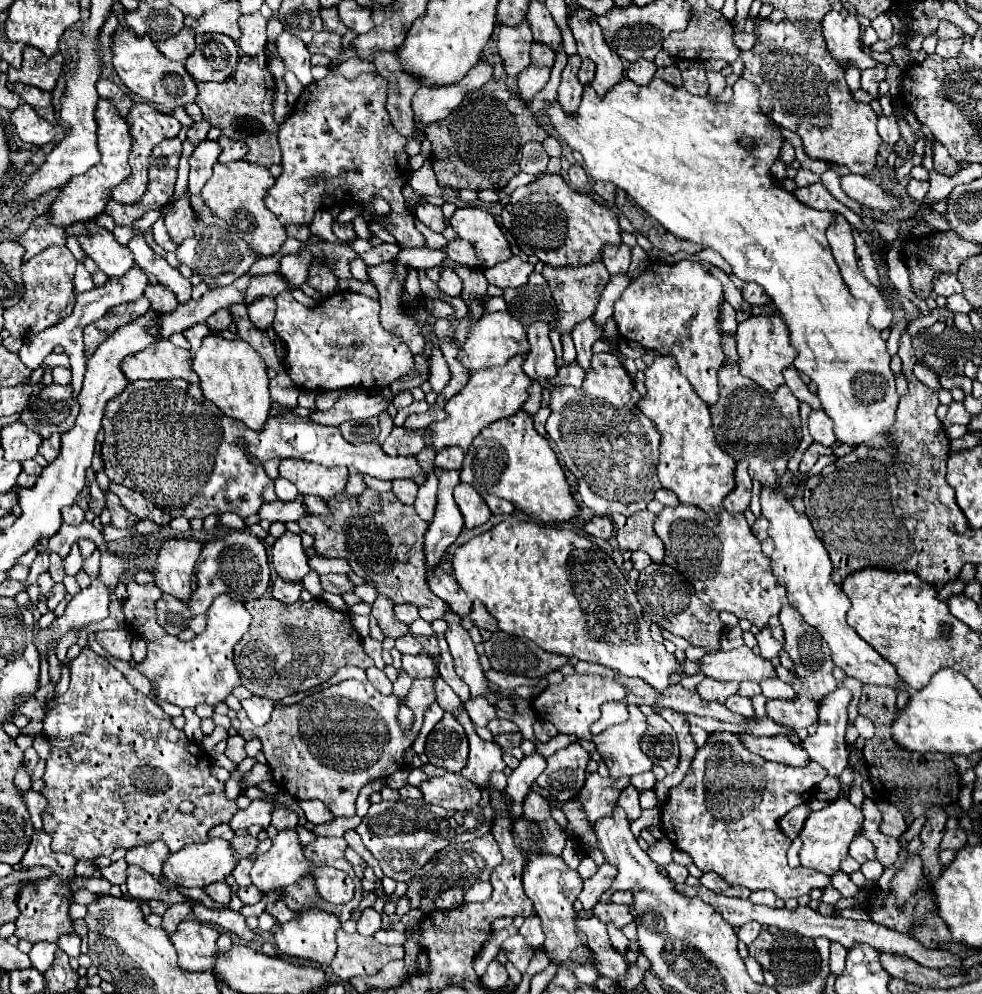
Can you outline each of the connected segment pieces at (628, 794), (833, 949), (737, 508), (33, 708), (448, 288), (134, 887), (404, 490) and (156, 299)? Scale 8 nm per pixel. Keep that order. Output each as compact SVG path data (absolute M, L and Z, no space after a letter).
M630 784L620 792L620 798L618 798L618 804L624 808L630 822L634 822L640 816L640 810L642 810L640 804L638 804L638 796L640 796L640 792Z
M832 944L830 946L830 972L834 976L840 976L842 970L844 970L844 960L846 960L846 948L842 944Z
M740 460L736 462L736 472L734 472L734 478L736 478L736 486L734 490L724 498L722 506L728 510L728 512L744 512L750 504L750 496L752 496L752 478L748 476L748 468L746 468L746 460Z
M24 697L16 702L18 710L30 721L43 720L45 717L44 705L38 702L35 697Z
M442 266L440 270L440 280L438 280L438 288L448 294L448 296L460 296L462 292L462 280L460 276L450 268L450 266Z
M128 866L126 872L128 872L126 888L128 888L128 894L134 900L152 900L152 898L156 898L156 900L166 902L168 906L186 900L178 890L164 888L160 882L156 882L148 872L140 870L138 866Z
M394 480L392 482L394 488L392 492L404 502L404 504L414 504L416 492L418 492L418 484L414 480Z
M148 284L144 296L152 302L152 308L156 312L174 312L174 308L178 308L176 294L162 284Z

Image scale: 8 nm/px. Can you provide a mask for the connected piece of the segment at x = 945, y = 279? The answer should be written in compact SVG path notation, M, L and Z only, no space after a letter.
M956 274L950 276L936 276L934 278L934 292L938 296L950 296L954 292L962 292L962 284L958 282Z

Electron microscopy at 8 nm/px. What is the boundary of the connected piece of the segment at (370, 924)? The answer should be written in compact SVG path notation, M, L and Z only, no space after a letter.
M374 908L362 910L362 916L358 918L358 932L364 936L372 936L380 928L380 912Z

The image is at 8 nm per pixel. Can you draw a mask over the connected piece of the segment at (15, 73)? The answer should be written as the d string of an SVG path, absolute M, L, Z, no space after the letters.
M26 46L22 68L20 70L10 68L8 82L22 82L22 84L30 84L30 86L36 86L42 90L54 90L54 86L62 74L62 64L64 64L62 54L46 58L42 54L42 50Z

